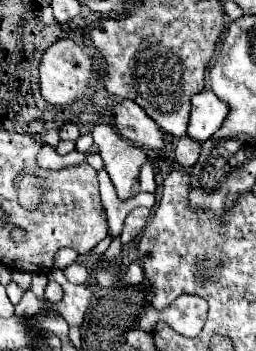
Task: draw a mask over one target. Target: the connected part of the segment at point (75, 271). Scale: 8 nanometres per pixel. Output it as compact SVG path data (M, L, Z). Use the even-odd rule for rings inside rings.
M79 263L69 265L69 267L65 269L65 275L67 275L67 279L69 279L71 283L85 283L85 281L87 281L87 269L85 269L83 265L79 265Z

